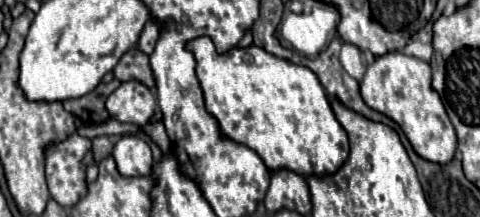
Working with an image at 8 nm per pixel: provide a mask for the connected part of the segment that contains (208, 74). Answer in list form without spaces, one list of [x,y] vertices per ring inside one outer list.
[[[199,36],[195,40],[189,40],[187,50],[191,50],[197,60],[197,78],[203,90],[205,106],[217,118],[221,132],[227,138],[255,150],[263,158],[269,170],[287,168],[301,176],[333,174],[333,170],[337,170],[337,166],[345,162],[345,158],[349,156],[347,134],[337,122],[321,82],[317,82],[317,76],[309,68],[293,64],[275,54],[269,54],[267,50],[255,44],[247,48],[235,46],[219,54],[209,36]]]

